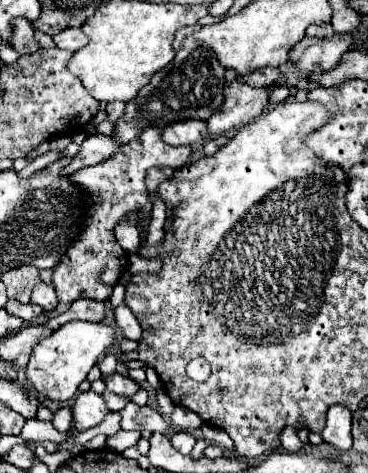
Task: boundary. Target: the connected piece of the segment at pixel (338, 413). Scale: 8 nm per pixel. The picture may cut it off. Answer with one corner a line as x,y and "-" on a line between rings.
332,406
328,410
326,428
322,430
324,442
338,450
350,450
352,448
352,434
350,434
352,414
344,406

